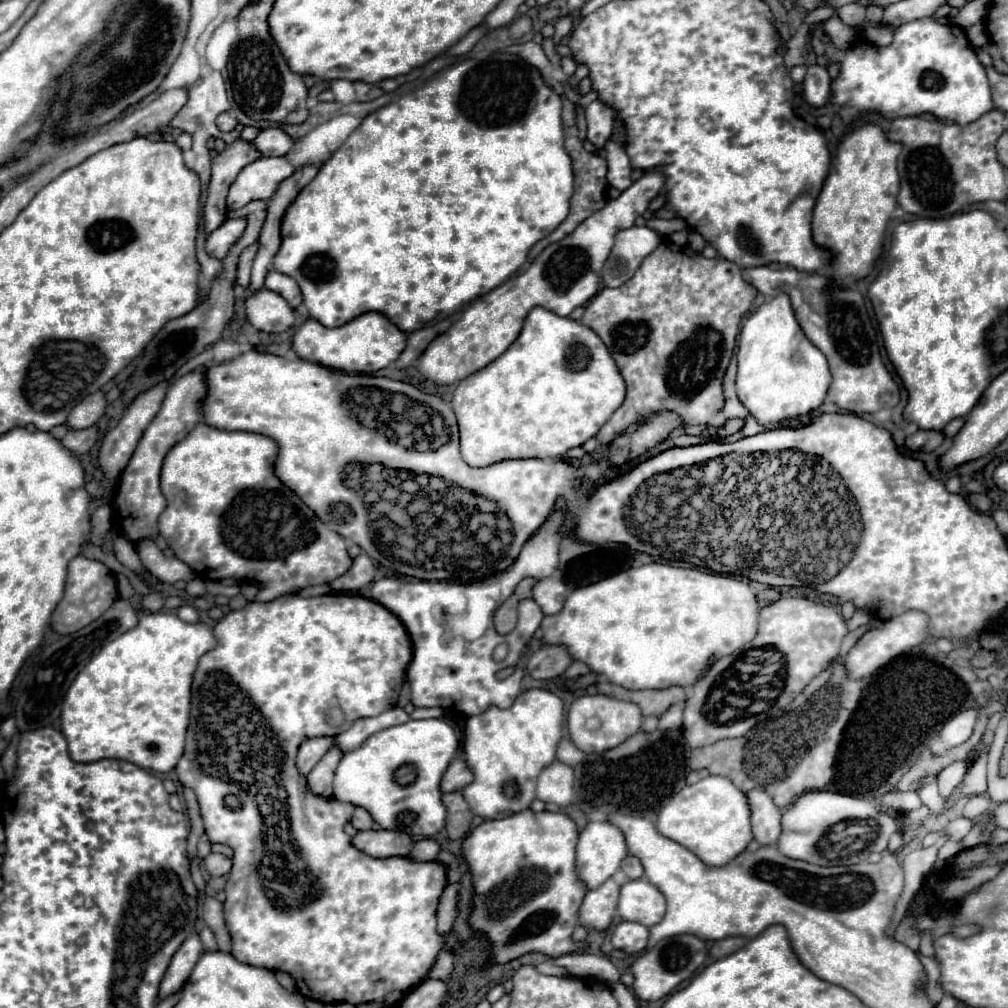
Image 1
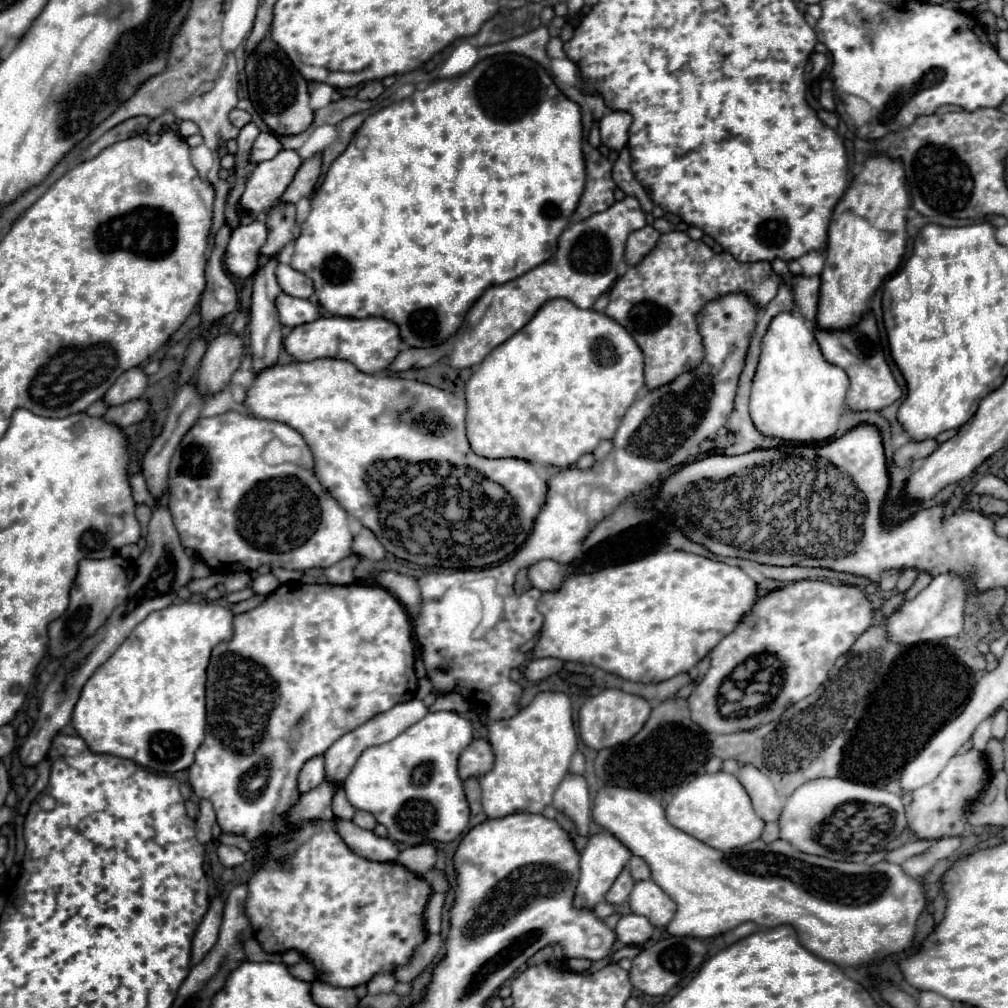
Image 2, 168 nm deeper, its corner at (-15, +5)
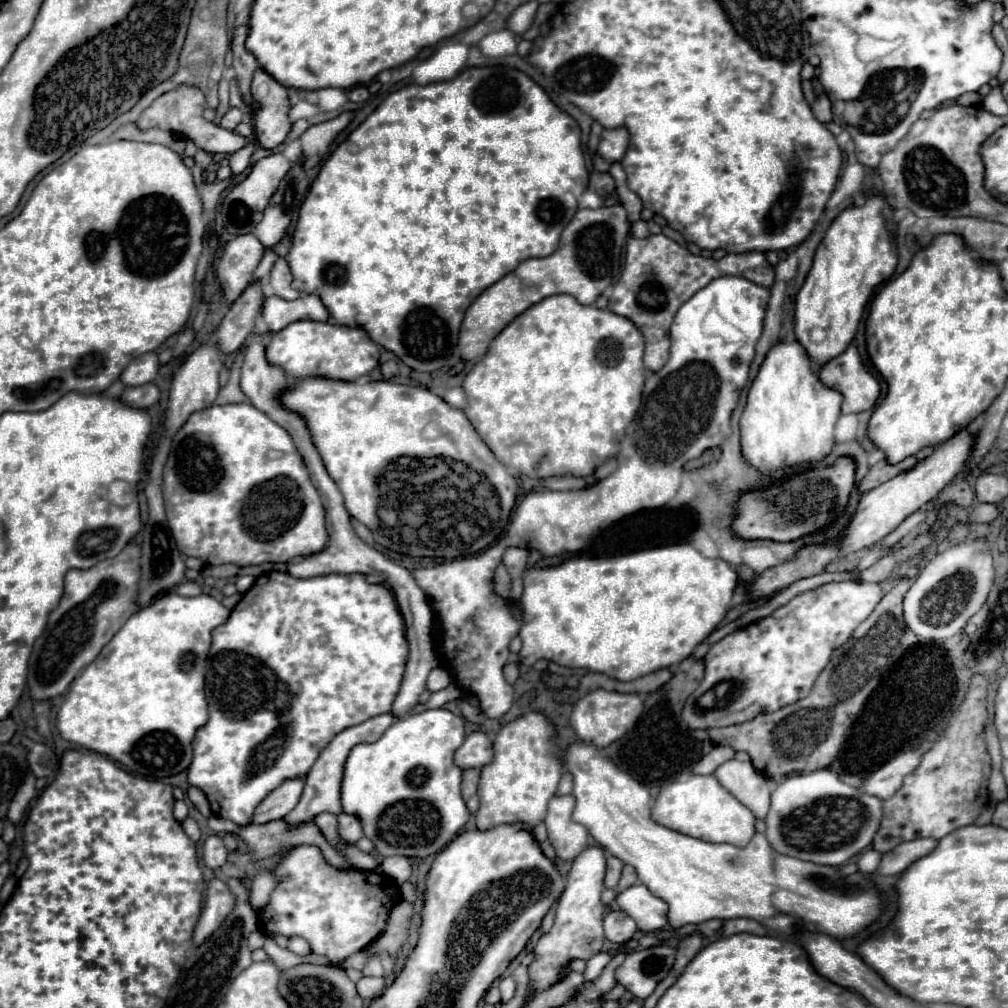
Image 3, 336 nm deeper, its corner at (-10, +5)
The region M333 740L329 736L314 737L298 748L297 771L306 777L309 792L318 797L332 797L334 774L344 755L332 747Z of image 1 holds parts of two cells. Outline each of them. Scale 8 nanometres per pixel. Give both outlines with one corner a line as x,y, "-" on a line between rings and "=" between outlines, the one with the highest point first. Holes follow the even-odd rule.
322,736
306,739
298,748
296,756
297,771
301,776
307,777
307,774
313,770
316,764
325,756
333,744
334,737
=
331,747
325,756
321,757
321,760
306,777
310,793
318,797
332,797
334,774
343,755
340,749

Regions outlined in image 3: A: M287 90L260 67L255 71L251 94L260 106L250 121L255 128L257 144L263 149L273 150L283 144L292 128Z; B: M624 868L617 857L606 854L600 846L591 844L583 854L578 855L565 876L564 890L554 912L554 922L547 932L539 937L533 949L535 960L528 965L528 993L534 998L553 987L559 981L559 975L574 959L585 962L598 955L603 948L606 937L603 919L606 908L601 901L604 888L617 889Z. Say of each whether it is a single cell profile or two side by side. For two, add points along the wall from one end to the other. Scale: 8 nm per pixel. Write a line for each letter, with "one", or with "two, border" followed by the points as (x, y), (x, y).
A: one
B: two, border (606, 854), (606, 868), (603, 876), (605, 887)

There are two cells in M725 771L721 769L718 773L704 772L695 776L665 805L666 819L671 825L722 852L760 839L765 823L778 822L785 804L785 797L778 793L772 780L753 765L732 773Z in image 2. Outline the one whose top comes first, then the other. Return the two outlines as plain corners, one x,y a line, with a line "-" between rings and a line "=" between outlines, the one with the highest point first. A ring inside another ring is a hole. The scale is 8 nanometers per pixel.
750,764
736,769
735,773
750,795
756,815
765,823
778,822
784,808
785,797
778,793
772,780
=
721,769
718,773
704,772
695,776
678,789
665,805
666,819
671,825
722,852
757,841
765,828
765,821
754,812
750,795
740,783
737,774
734,771
725,771
726,769

